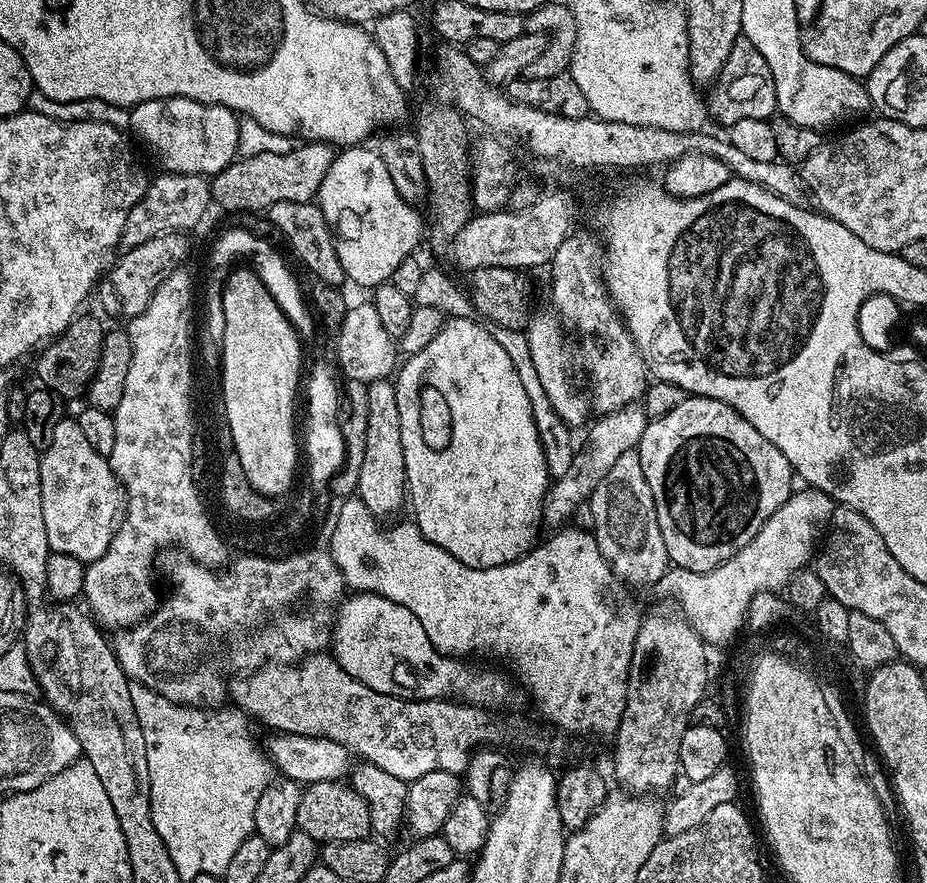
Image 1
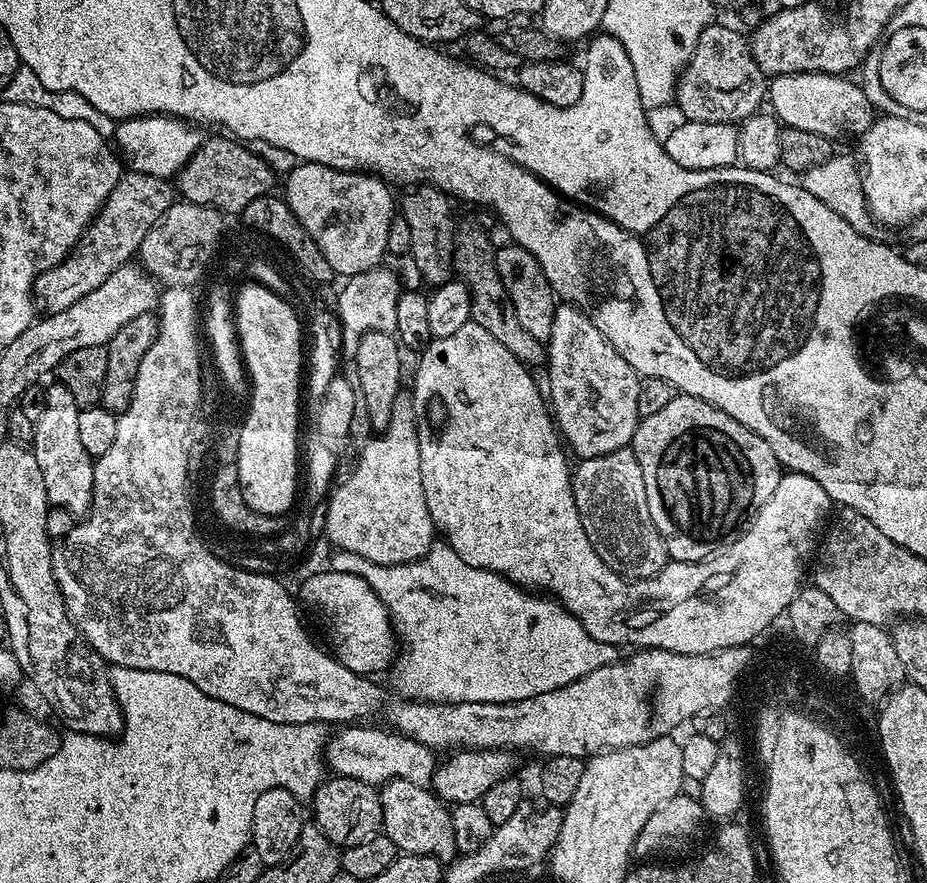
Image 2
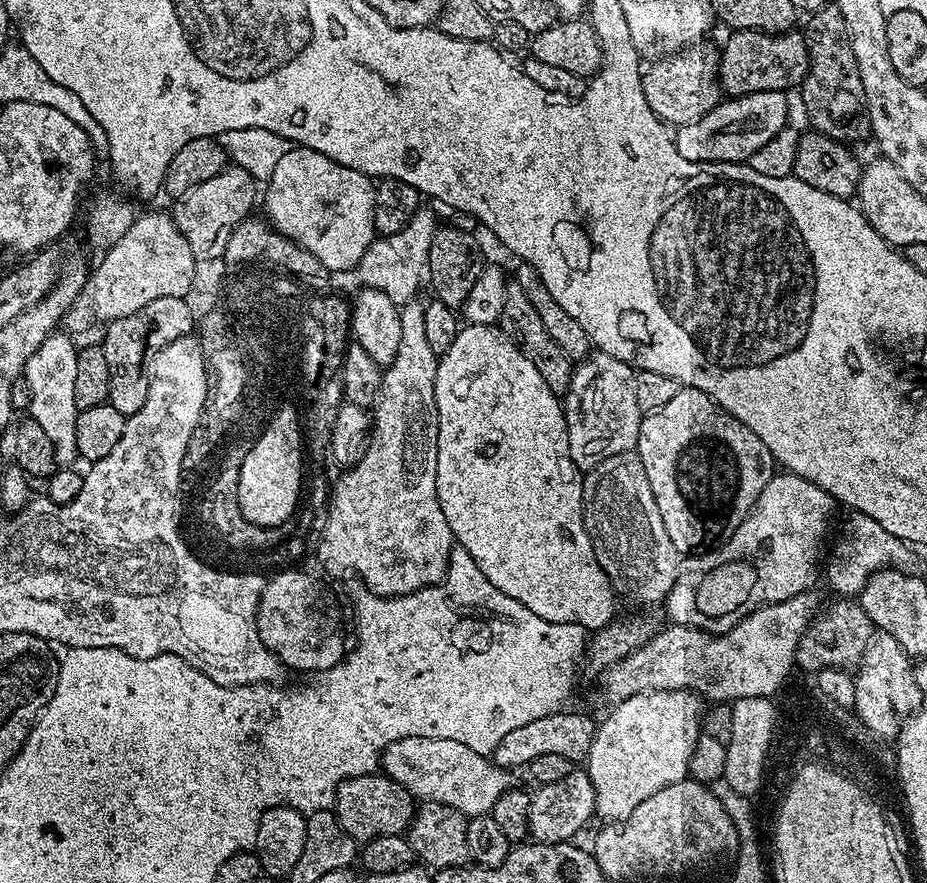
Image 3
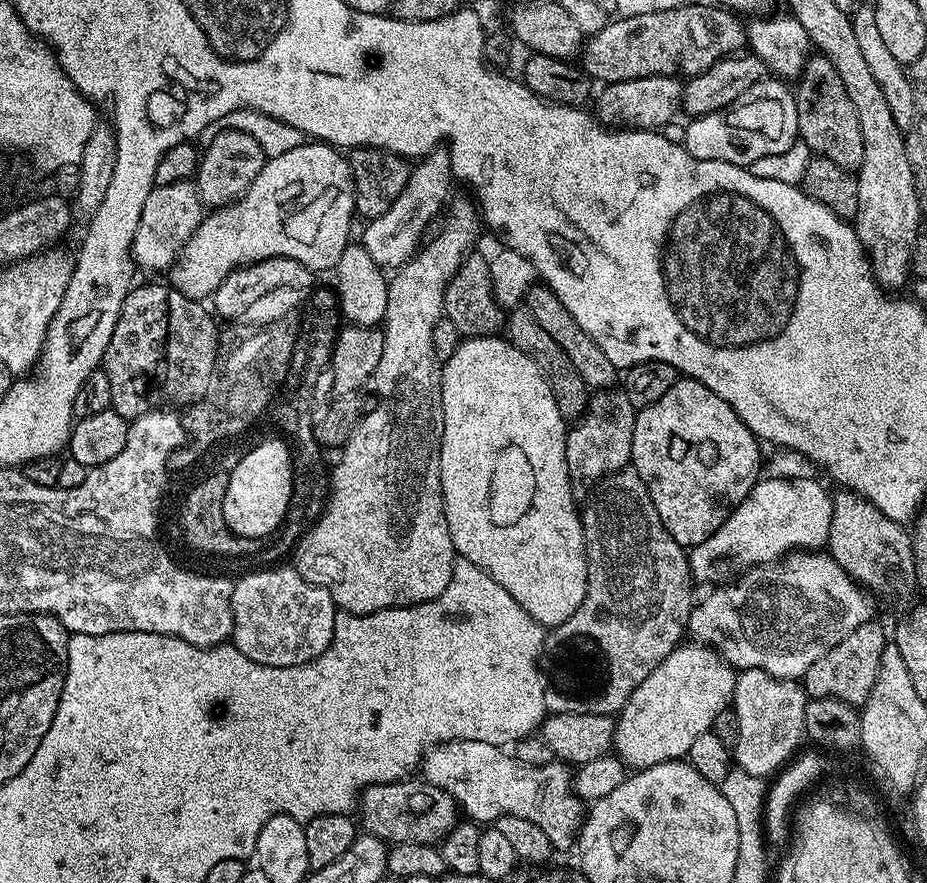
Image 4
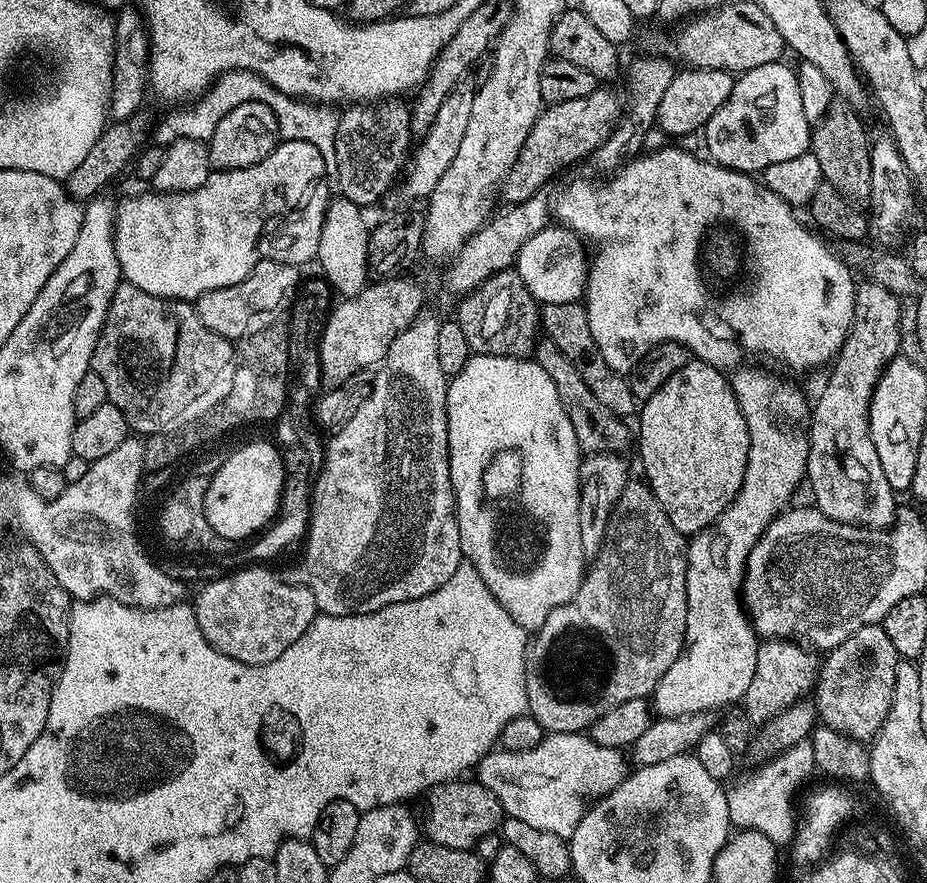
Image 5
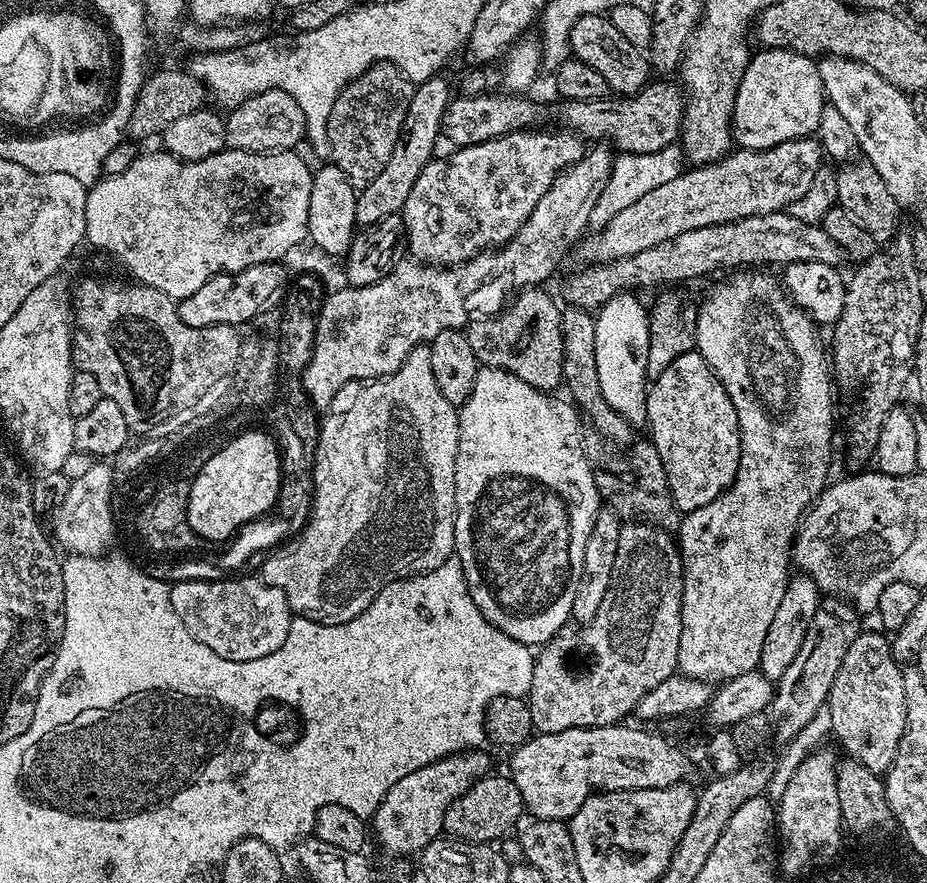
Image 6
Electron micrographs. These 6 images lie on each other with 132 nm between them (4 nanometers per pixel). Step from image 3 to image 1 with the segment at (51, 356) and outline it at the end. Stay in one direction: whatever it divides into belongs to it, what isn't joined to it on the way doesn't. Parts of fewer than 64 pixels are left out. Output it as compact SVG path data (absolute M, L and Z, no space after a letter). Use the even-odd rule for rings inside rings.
M62 418L54 426L54 438L48 448L43 449L40 457L40 477L42 478L42 522L46 522L46 538L52 552L67 552L69 556L85 562L99 560L101 554L110 546L116 511L122 508L122 488L112 473L111 463L98 454L86 442L82 430L75 419Z

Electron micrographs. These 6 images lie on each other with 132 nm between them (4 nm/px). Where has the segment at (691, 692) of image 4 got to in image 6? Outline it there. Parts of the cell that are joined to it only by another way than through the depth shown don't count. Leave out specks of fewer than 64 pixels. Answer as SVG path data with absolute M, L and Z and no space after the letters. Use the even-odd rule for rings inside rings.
M736 270L721 284L716 284L708 292L708 297L698 304L696 314L695 351L706 358L710 370L722 382L734 410L738 414L740 427L740 465L734 482L718 498L698 510L687 513L680 521L678 529L678 547L680 560L684 563L684 589L682 590L682 634L678 642L677 669L683 675L693 676L696 680L720 682L733 679L736 675L754 671L760 663L762 642L766 642L766 630L770 630L770 621L774 619L774 610L782 602L782 594L790 579L790 561L792 559L792 542L796 538L796 529L804 519L805 512L812 507L813 500L824 491L829 483L828 467L832 464L832 388L834 376L830 371L830 360L826 348L820 345L816 337L817 325L804 309L797 306L795 300L786 291L783 283L771 276L768 270Z

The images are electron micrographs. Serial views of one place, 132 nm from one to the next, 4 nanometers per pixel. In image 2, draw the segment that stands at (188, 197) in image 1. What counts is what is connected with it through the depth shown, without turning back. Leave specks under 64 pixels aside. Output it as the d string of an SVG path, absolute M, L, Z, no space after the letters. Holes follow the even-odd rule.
M125 171L67 258L37 276L32 286L35 303L51 314L66 310L66 306L74 306L78 298L86 298L86 294L102 286L114 270L129 263L139 253L142 238L146 238L158 218L162 218L173 203L174 188L165 177Z

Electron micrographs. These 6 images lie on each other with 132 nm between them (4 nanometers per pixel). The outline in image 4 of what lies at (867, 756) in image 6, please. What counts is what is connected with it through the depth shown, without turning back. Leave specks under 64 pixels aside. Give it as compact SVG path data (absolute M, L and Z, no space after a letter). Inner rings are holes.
M869 622L858 626L838 646L834 646L802 678L804 691L813 700L828 696L831 700L840 700L844 704L862 706L870 698L870 690L874 690L874 682L878 678L878 666L882 658L882 650L886 643L884 628L877 622Z

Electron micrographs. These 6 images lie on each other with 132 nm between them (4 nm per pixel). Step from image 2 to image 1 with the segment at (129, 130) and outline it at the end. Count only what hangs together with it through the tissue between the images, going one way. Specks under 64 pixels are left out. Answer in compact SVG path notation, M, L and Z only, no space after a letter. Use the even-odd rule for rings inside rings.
M171 96L165 100L142 102L141 104L135 105L130 112L131 131L136 131L137 138L140 139L158 159L160 159L161 169L163 169L164 172L177 172L178 174L190 174L191 176L203 176L205 178L215 176L216 173L221 172L226 165L237 159L238 151L236 152L236 147L240 144L240 128L236 125L236 120L238 120L237 113L232 112L226 106L222 106L221 104L203 104L197 100L182 98L181 96Z

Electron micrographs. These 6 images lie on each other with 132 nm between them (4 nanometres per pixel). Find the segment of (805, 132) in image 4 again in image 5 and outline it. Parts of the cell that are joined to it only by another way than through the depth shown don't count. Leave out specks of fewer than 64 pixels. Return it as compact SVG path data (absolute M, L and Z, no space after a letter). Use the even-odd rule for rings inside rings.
M843 98L833 99L828 112L812 128L810 151L818 158L818 166L822 166L824 180L833 184L849 200L861 202L867 201L871 193L870 135L864 129L859 114L852 108L855 107Z

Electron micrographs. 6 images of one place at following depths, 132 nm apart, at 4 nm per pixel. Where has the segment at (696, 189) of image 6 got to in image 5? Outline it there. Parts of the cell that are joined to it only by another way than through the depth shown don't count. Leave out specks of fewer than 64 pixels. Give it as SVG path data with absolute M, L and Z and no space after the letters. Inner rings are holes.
M566 227L543 228L518 250L514 265L515 279L524 284L524 289L541 306L577 303L583 297L584 289L588 287L590 260L587 255L584 257L583 246L585 247L581 237Z

